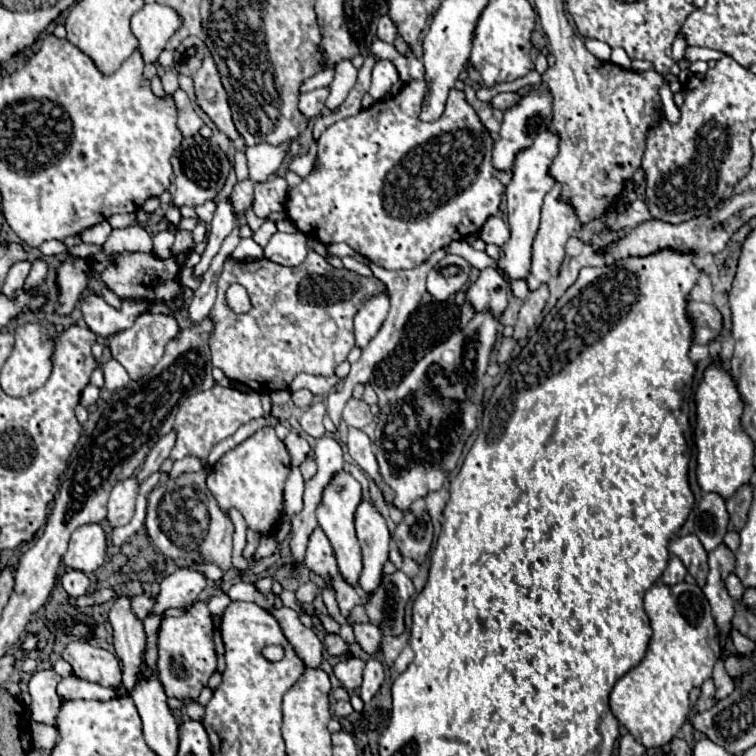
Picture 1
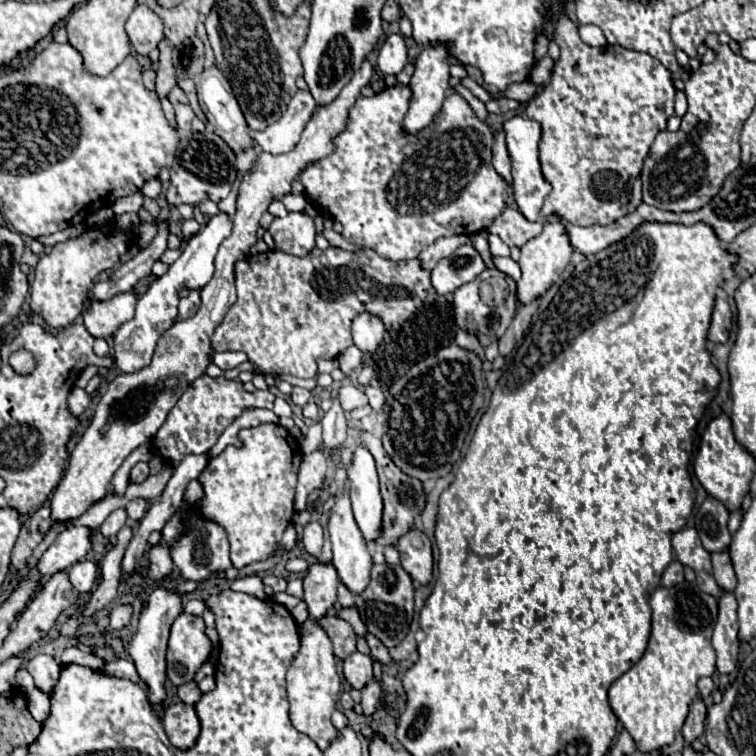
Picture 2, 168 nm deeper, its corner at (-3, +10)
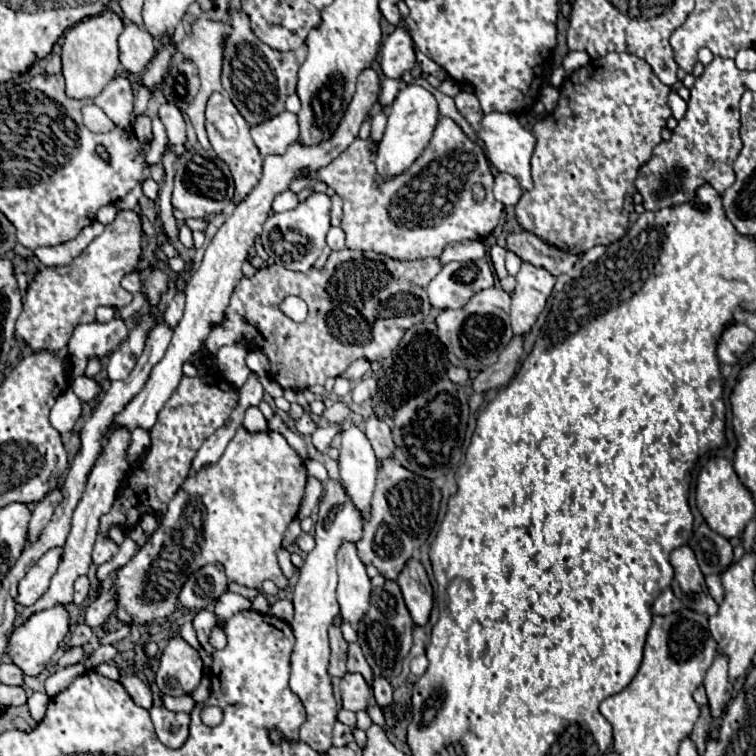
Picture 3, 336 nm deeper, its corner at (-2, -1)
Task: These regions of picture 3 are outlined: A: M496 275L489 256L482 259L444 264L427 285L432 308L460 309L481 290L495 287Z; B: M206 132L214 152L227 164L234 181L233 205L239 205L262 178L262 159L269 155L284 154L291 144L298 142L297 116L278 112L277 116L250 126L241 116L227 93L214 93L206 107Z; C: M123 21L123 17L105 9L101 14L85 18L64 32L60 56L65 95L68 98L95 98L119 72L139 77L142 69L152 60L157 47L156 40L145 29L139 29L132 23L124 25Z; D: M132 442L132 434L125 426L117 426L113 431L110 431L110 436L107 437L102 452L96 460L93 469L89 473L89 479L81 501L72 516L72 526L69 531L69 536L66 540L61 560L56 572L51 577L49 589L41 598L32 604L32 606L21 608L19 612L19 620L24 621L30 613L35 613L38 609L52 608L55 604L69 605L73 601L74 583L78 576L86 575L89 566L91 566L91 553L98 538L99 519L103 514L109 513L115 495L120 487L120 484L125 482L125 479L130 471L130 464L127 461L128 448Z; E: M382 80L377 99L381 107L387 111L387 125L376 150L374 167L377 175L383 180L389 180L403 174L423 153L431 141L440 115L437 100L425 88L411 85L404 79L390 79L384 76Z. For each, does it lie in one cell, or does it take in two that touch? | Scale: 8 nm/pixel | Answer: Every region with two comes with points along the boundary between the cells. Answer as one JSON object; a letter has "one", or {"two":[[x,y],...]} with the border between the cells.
{"A":"one","B":{"two":[[250,126],[250,138],[262,157]]},"C":{"two":[[124,25],[117,39],[118,62],[121,71]]},"D":"one","E":{"two":[[406,84],[400,88],[387,110]]}}

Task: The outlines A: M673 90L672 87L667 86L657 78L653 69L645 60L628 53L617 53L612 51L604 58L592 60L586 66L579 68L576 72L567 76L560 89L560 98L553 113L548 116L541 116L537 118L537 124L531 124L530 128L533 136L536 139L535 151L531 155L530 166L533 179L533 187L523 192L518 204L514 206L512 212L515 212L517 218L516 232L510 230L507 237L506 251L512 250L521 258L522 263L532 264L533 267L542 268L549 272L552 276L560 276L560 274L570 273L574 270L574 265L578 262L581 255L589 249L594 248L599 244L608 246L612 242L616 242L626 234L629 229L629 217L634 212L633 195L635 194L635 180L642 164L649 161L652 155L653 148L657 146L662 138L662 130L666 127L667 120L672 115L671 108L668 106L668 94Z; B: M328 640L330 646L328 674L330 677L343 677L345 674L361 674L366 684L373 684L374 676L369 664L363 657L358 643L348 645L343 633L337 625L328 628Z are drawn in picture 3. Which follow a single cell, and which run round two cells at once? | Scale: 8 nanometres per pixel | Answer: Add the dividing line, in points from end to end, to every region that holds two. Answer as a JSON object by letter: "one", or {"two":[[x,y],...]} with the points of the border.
{"A":{"two":[[517,228],[533,233],[550,246],[567,250],[580,256]]},"B":{"two":[[348,645],[345,663],[345,668],[348,672]]}}

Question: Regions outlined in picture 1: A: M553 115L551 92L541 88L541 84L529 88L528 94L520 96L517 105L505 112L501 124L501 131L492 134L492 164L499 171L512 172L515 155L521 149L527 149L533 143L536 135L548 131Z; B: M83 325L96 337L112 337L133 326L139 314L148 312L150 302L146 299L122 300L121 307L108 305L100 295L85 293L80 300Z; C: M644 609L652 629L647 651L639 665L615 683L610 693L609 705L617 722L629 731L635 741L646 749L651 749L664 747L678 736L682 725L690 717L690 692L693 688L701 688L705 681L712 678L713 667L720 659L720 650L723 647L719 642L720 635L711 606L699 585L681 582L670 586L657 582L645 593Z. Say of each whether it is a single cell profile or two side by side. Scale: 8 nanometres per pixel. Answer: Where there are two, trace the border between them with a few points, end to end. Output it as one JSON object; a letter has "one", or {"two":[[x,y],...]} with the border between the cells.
{"A":"one","B":"one","C":"one"}

